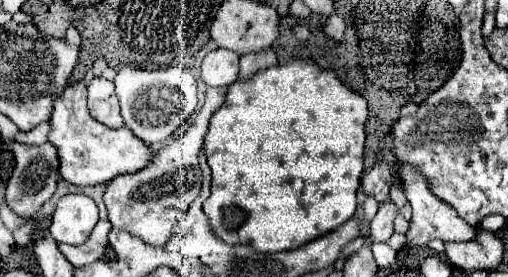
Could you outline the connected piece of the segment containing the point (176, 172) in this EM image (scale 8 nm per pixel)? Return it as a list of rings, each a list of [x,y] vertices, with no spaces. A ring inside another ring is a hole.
[[[209,87],[205,95],[205,103],[193,127],[189,127],[185,135],[175,139],[165,149],[157,151],[155,161],[147,169],[131,175],[119,175],[107,183],[103,201],[109,211],[109,221],[115,229],[127,231],[139,237],[141,241],[145,241],[147,245],[155,245],[155,247],[163,245],[169,239],[173,227],[185,217],[191,201],[199,197],[201,169],[197,163],[197,153],[203,147],[203,137],[207,133],[209,117],[223,105],[225,95],[227,95],[227,87],[223,89]]]

